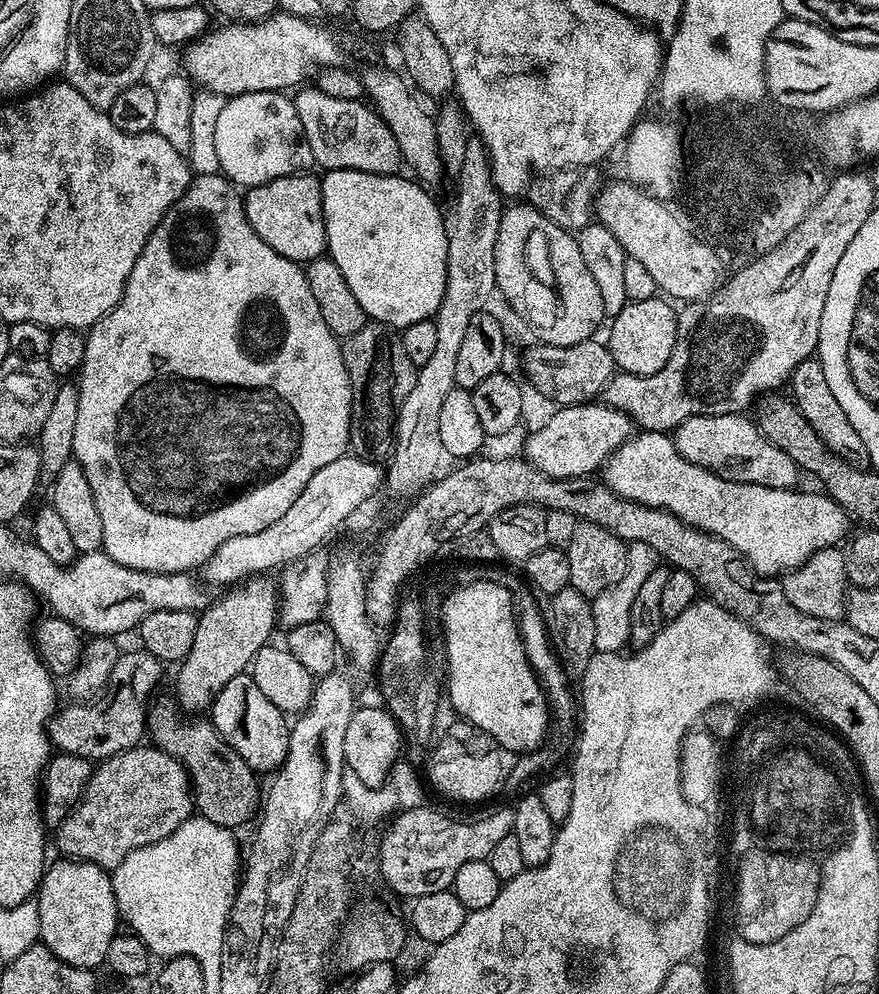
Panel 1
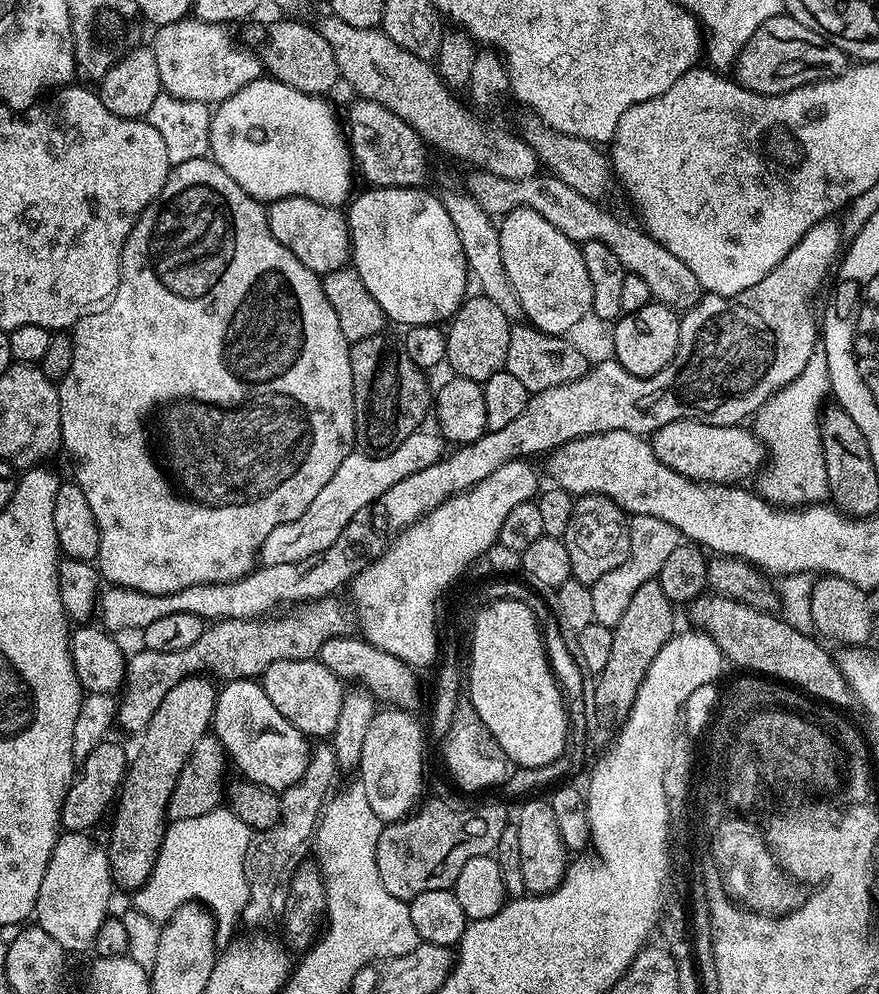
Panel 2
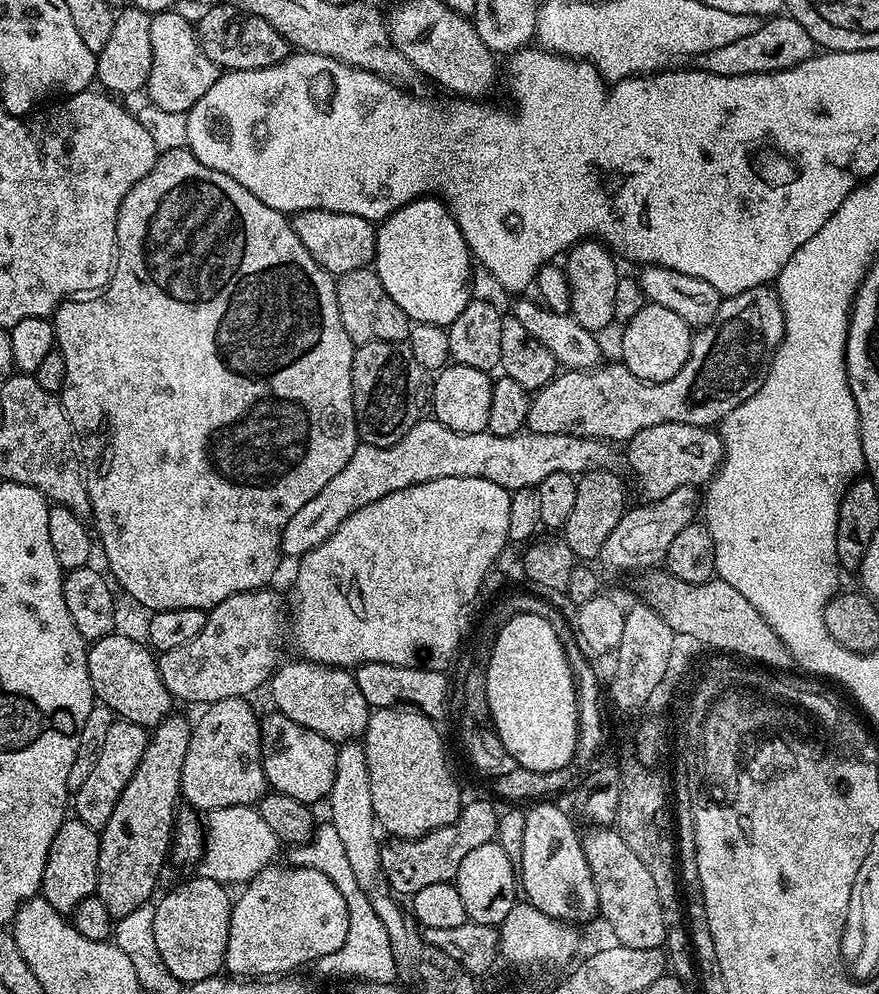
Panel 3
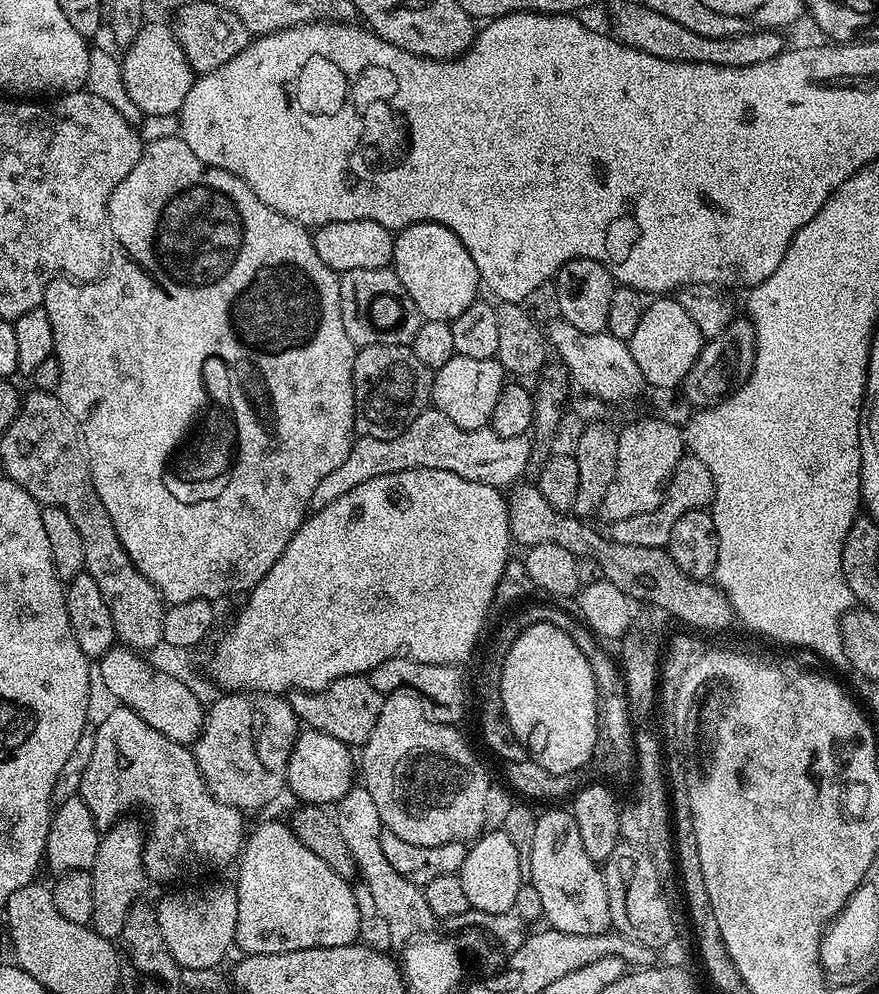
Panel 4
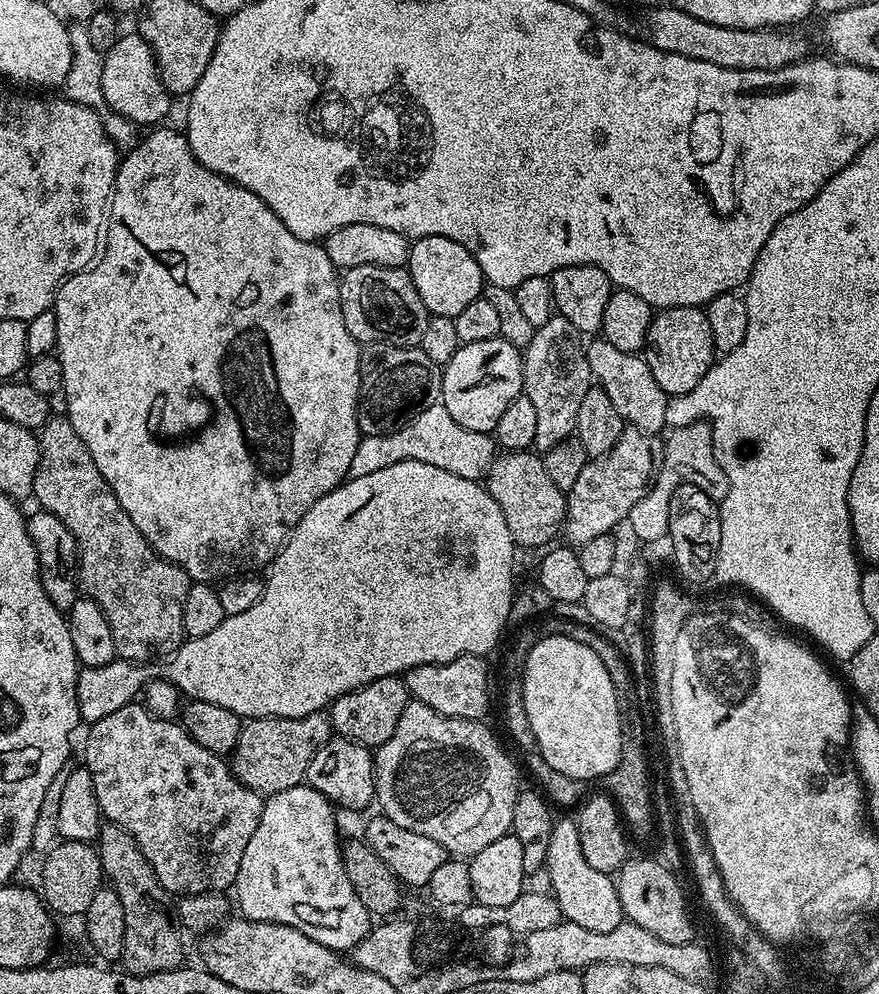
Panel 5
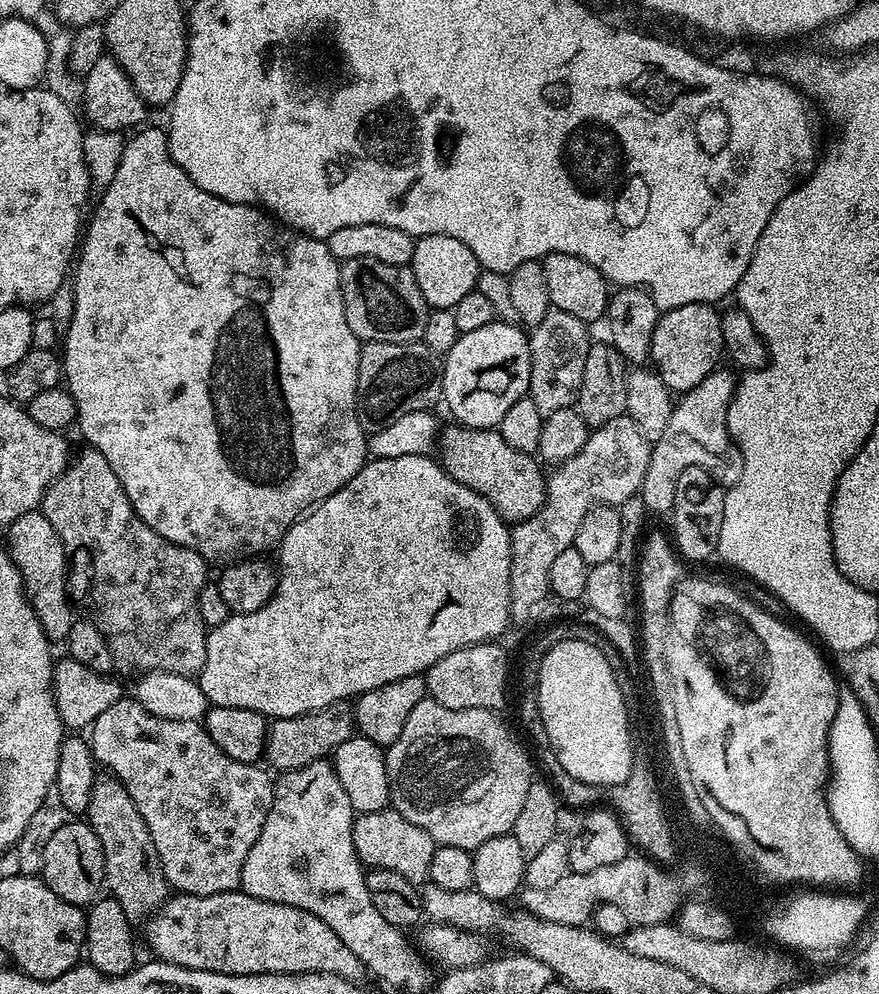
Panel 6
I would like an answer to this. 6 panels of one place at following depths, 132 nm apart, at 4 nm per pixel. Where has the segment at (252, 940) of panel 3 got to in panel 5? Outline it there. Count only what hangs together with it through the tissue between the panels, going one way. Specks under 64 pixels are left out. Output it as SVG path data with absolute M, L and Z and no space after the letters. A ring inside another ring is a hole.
M306 782L267 797L262 818L258 818L258 830L254 830L242 853L242 866L238 866L234 885L234 904L240 907L239 915L245 920L294 926L294 930L302 930L306 938L314 938L314 942L322 942L322 946L344 954L362 942L370 927L370 913L362 906L358 894L354 894L350 878L346 878L340 853L342 836L336 833L335 814L334 805Z

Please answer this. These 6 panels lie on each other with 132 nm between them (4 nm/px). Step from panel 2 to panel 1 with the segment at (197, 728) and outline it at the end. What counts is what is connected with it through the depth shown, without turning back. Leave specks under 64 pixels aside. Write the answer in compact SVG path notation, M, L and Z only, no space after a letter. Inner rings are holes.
M264 574L245 579L229 587L221 600L215 599L199 613L190 654L179 661L177 668L180 669L176 672L174 699L185 713L207 713L222 686L226 686L230 678L245 675L256 652L273 639L272 631L278 628L280 594L277 581L268 579L272 578Z

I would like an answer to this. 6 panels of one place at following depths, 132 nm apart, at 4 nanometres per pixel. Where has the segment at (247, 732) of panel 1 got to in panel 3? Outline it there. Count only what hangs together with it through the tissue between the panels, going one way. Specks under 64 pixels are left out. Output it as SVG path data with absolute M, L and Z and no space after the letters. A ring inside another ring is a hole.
M271 715L260 721L262 759L269 789L309 806L316 806L319 800L327 801L334 785L337 745L322 738L322 734L314 734L314 730L306 730L306 726L298 726L298 722Z

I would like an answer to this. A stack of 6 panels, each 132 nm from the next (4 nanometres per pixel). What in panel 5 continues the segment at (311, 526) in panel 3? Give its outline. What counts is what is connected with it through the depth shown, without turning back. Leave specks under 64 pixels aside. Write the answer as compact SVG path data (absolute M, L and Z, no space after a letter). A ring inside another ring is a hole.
M437 402L390 434L361 435L348 475L353 477L374 474L374 470L394 466L394 462L417 460L430 462L430 466L438 466L441 470L450 470L450 474L458 474L458 478L480 480L487 477L488 467L497 455L498 445L489 433L466 430L466 426L458 426L458 422L450 418L450 410L446 410L443 403Z

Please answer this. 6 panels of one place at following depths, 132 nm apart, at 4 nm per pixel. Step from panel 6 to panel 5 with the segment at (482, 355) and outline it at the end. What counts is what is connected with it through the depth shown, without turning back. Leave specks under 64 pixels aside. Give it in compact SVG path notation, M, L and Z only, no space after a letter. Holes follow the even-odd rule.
M500 336L486 342L461 344L454 358L442 368L440 395L444 408L450 410L450 418L454 418L458 426L466 426L466 430L495 433L498 417L523 393L523 368L521 349Z

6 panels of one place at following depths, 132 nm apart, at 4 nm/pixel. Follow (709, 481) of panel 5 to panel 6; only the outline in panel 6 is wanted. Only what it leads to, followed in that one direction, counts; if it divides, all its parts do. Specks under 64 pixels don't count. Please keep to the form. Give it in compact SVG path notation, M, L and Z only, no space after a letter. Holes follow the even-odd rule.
M728 372L710 373L698 386L683 393L673 403L670 422L662 438L652 444L650 466L646 466L646 478L639 494L649 513L673 511L676 502L676 480L688 468L705 469L715 483L730 486L742 478L742 454L732 443L728 432L728 409L732 407L732 395L736 393L738 380Z

